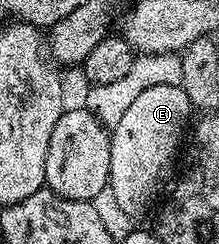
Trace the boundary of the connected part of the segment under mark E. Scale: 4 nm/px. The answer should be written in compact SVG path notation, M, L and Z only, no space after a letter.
M177 84L149 86L149 90L143 91L129 105L129 110L125 110L121 122L117 122L114 128L110 129L109 196L115 199L116 206L125 215L143 216L147 212L147 207L155 199L156 201L160 199L159 191L163 188L163 175L170 170L175 155L178 152L180 155L181 145L184 143L189 121L192 119L191 115L193 116L193 109L189 102L189 94L185 94L182 86Z

